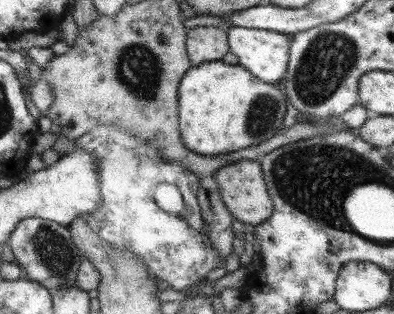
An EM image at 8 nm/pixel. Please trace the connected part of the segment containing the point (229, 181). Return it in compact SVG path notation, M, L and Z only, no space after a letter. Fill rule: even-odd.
M242 160L223 166L216 171L215 181L220 188L221 201L232 218L244 223L248 229L264 222L271 215L273 202L266 192L261 166L256 162Z

